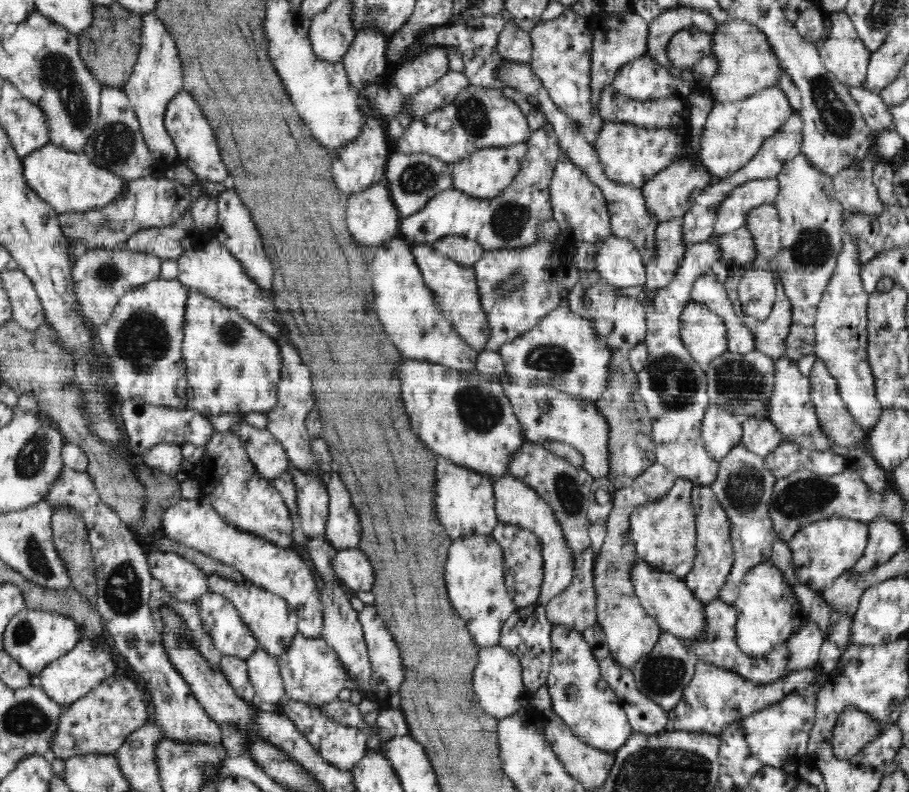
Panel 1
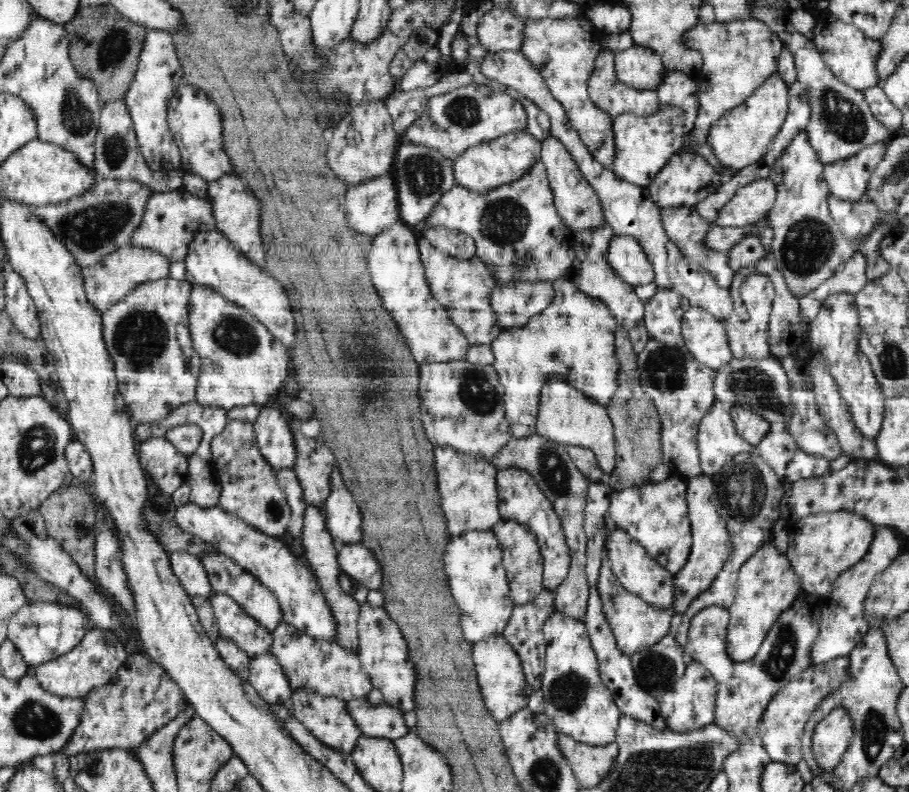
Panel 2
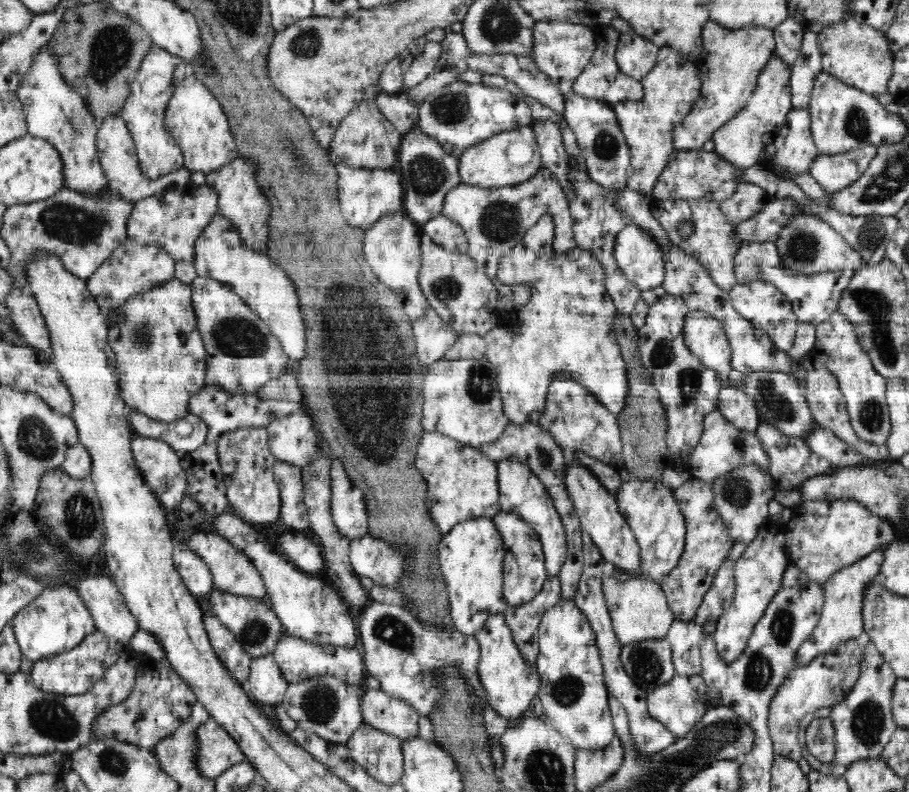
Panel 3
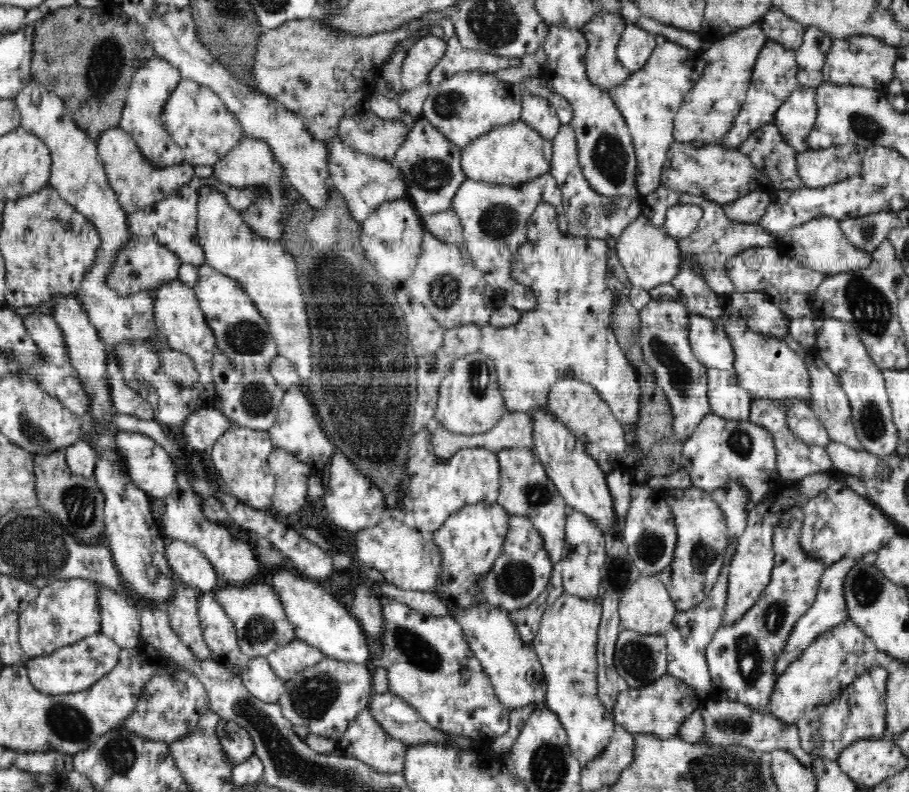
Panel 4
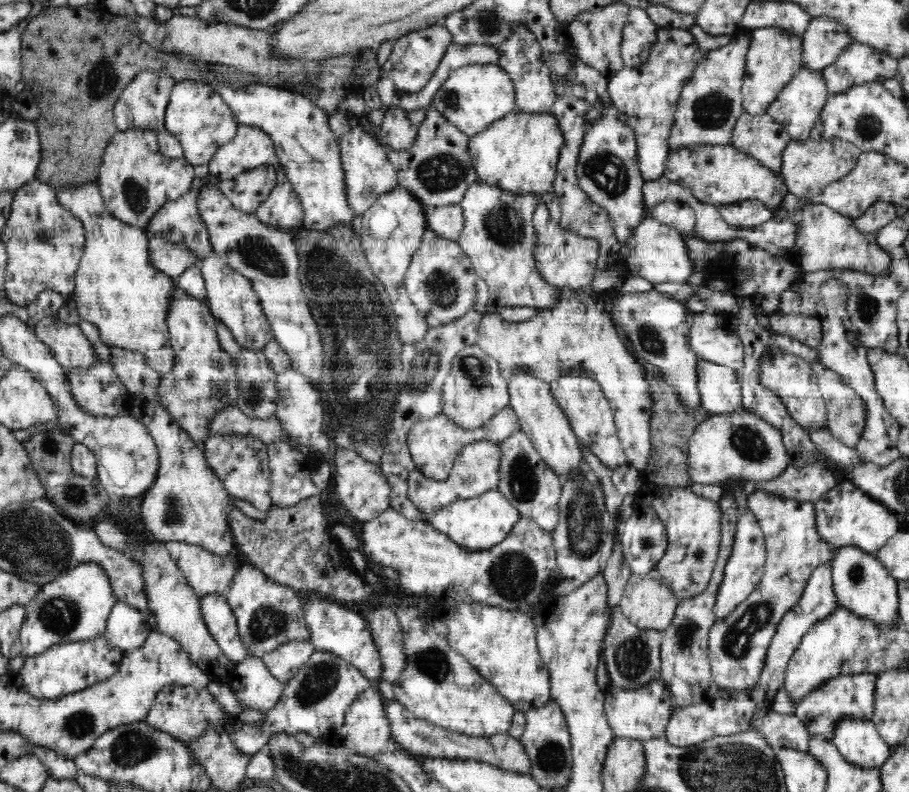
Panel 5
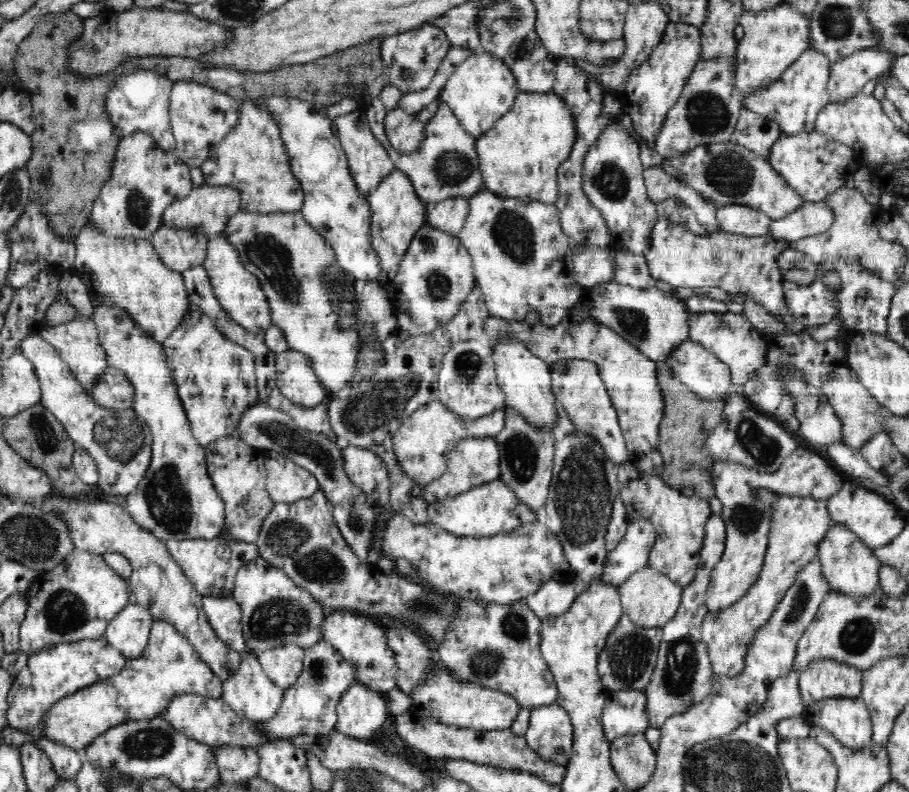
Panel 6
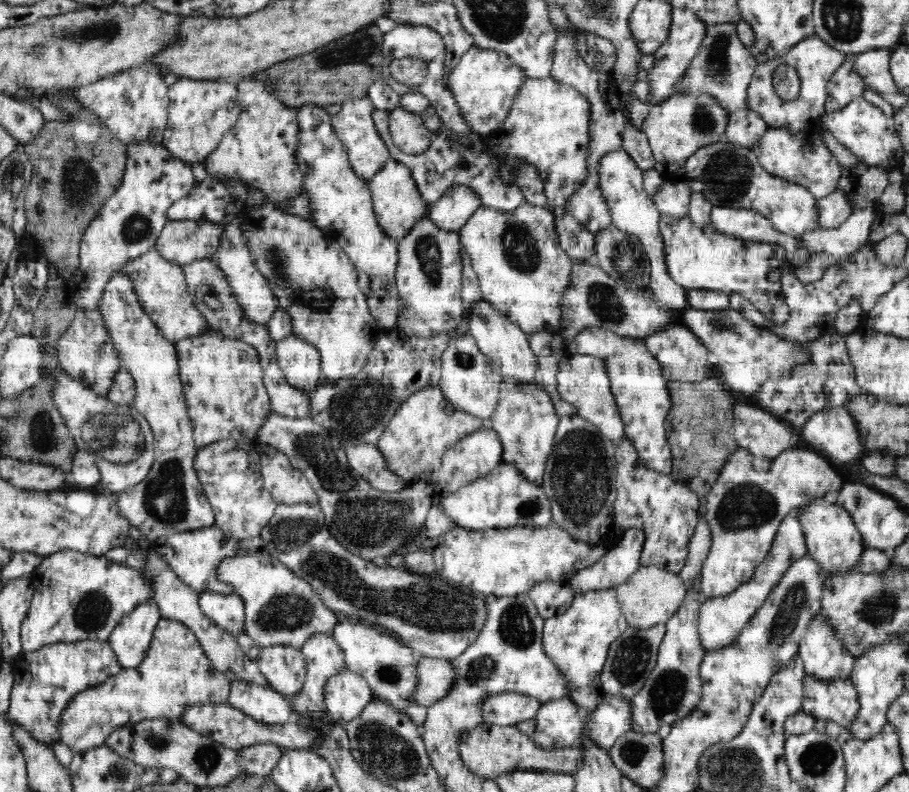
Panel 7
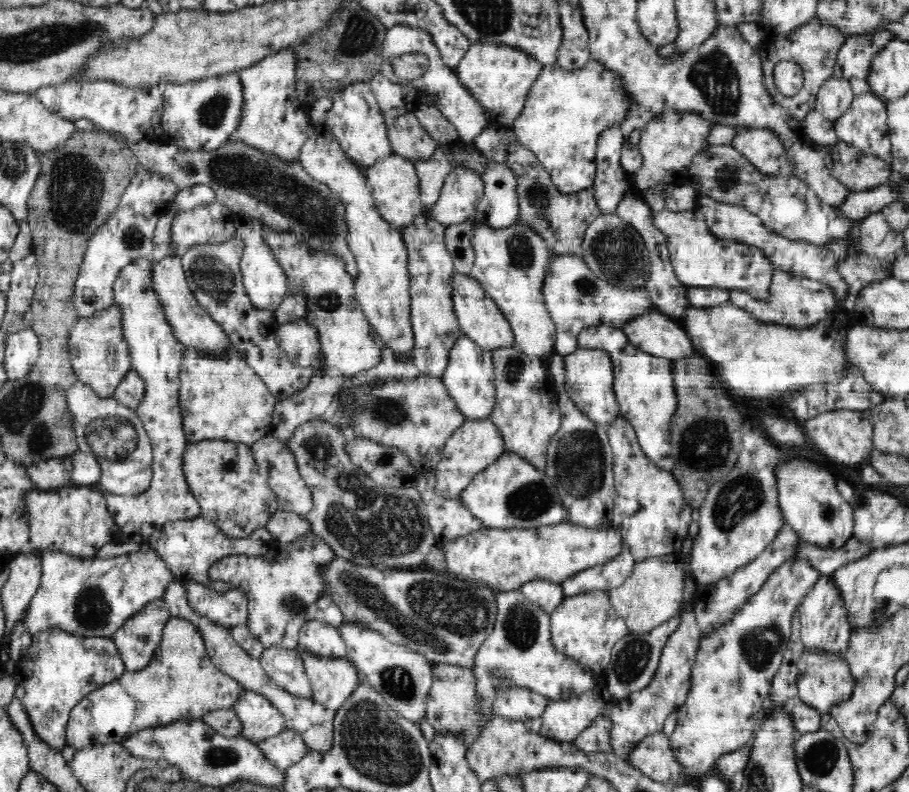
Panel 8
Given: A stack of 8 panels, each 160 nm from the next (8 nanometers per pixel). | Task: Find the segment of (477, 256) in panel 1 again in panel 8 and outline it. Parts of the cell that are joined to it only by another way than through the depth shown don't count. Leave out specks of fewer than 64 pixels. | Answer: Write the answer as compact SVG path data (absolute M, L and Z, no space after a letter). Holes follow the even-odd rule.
M470 168L452 169L445 178L439 200L429 215L444 226L472 218L483 200L484 181Z

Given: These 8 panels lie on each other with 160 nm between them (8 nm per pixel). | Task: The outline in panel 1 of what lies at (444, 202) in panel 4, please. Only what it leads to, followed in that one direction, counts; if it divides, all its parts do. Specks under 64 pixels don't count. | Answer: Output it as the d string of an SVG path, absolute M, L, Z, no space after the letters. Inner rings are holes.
M393 150L387 160L384 182L388 185L393 204L400 217L412 216L420 212L439 192L452 189L451 167L452 164L446 164L430 154L406 154Z

